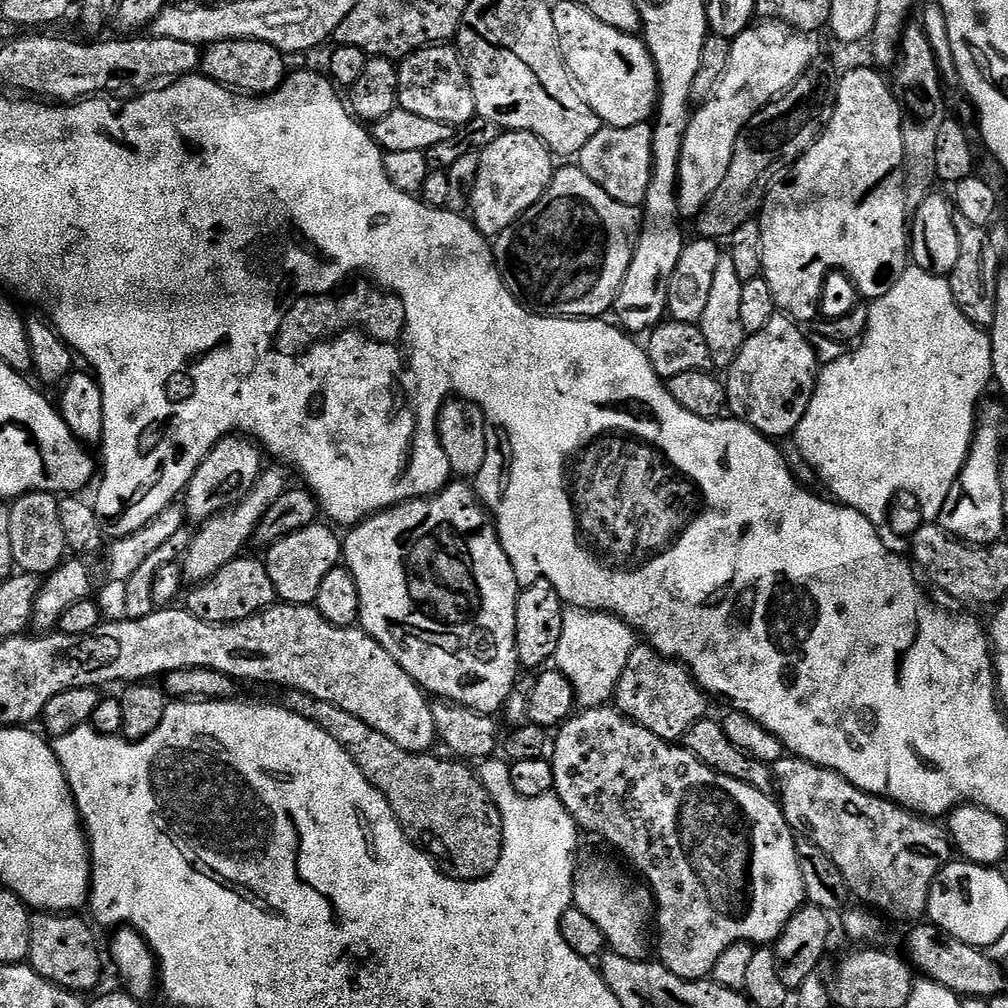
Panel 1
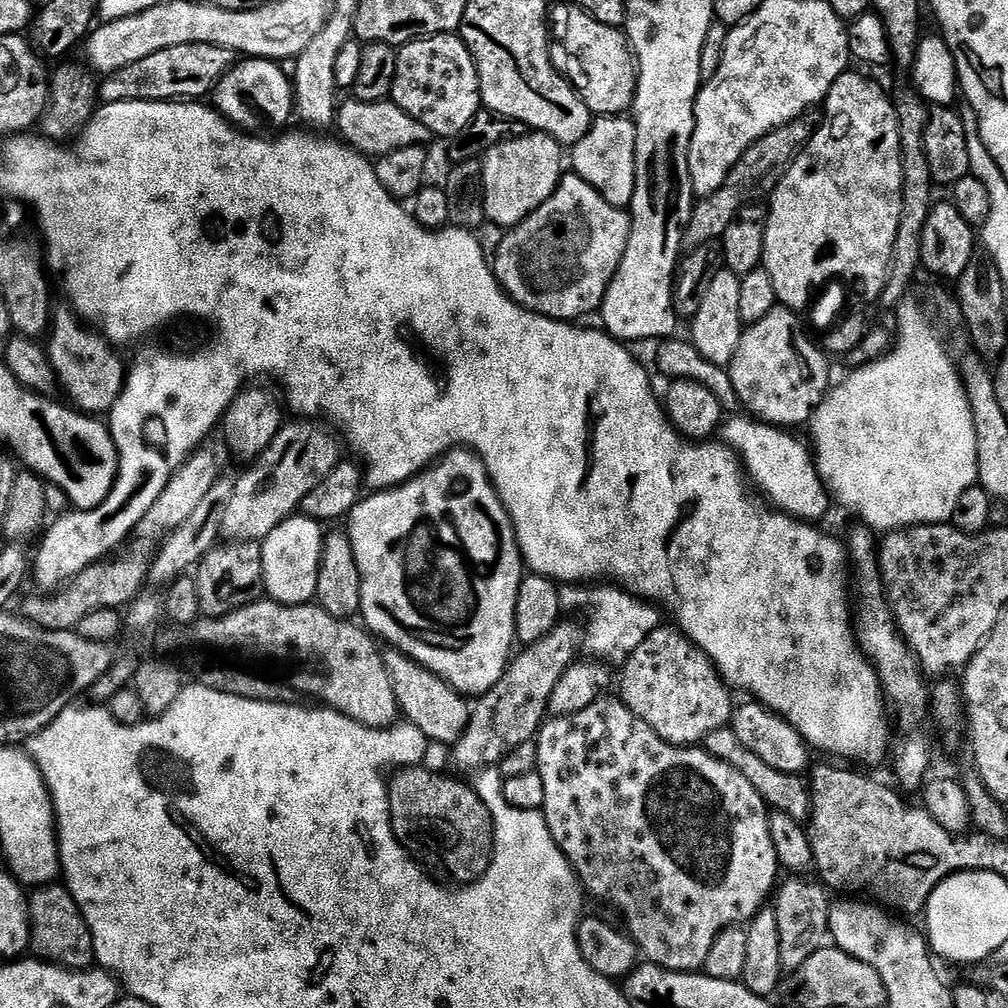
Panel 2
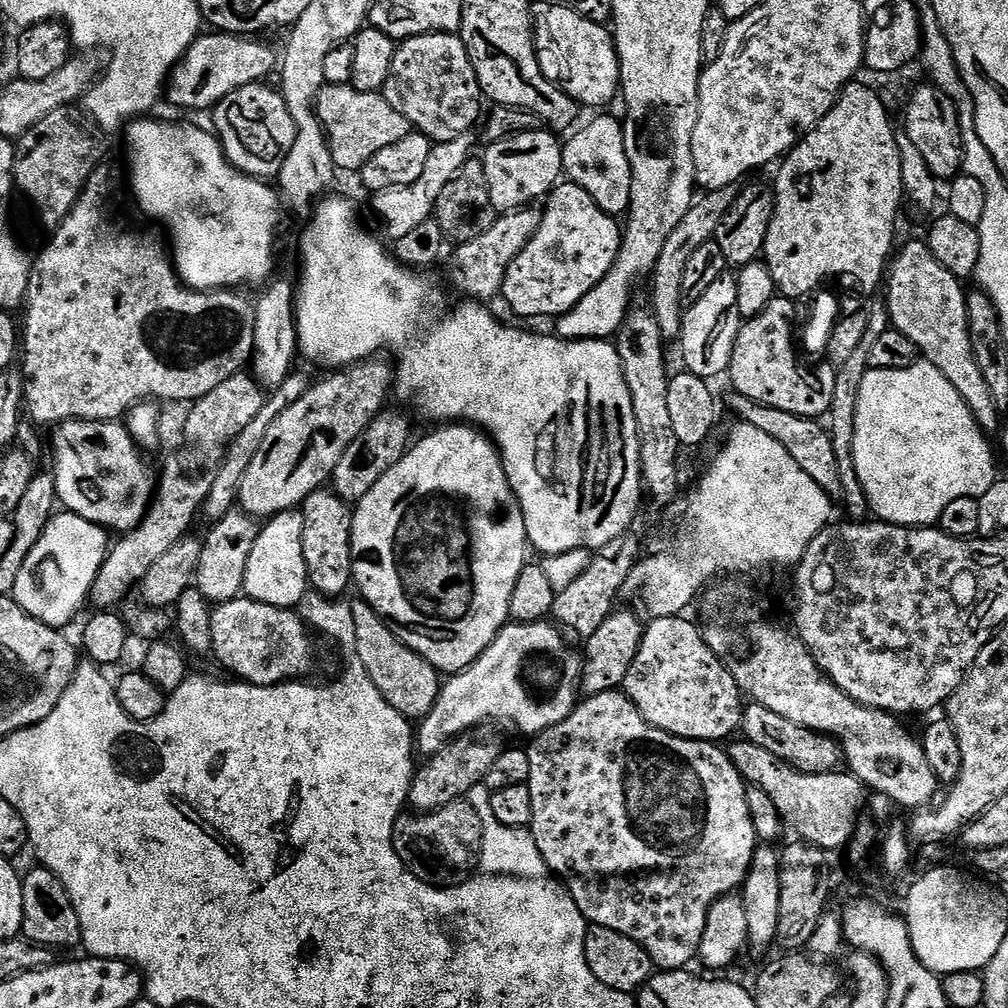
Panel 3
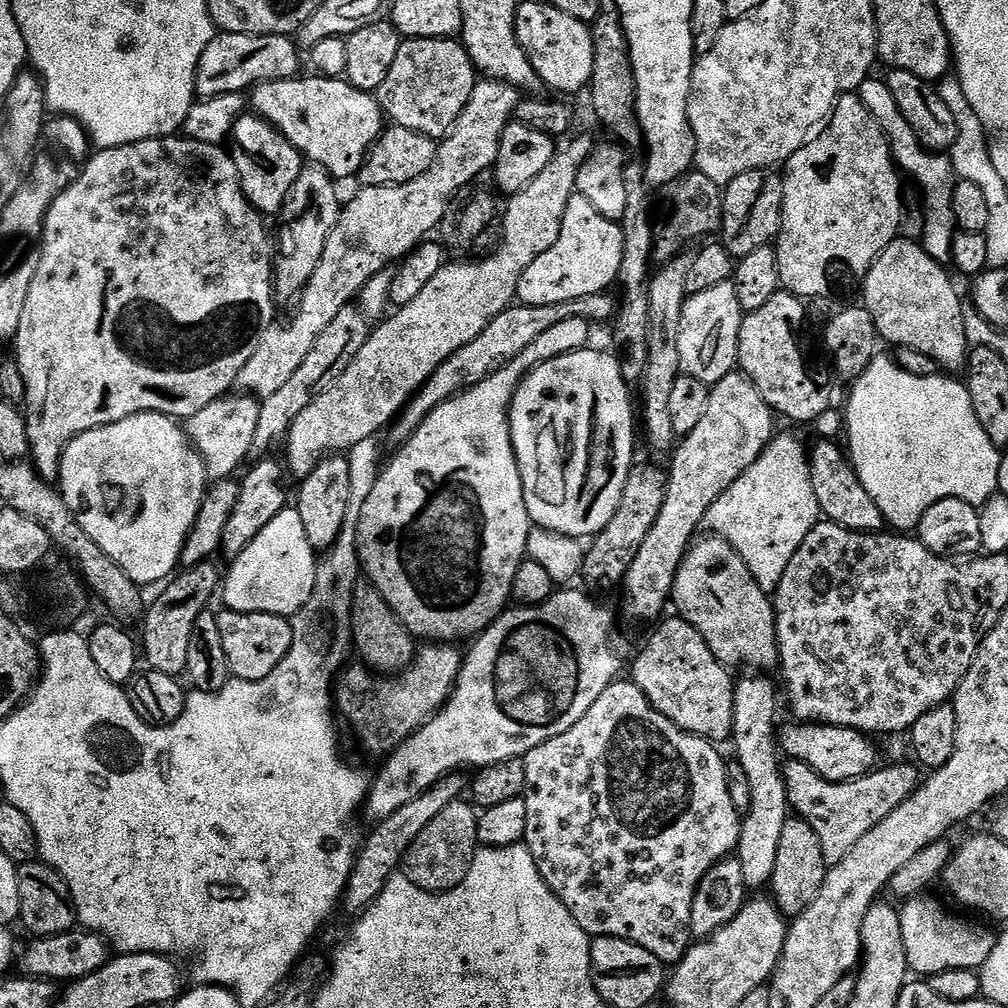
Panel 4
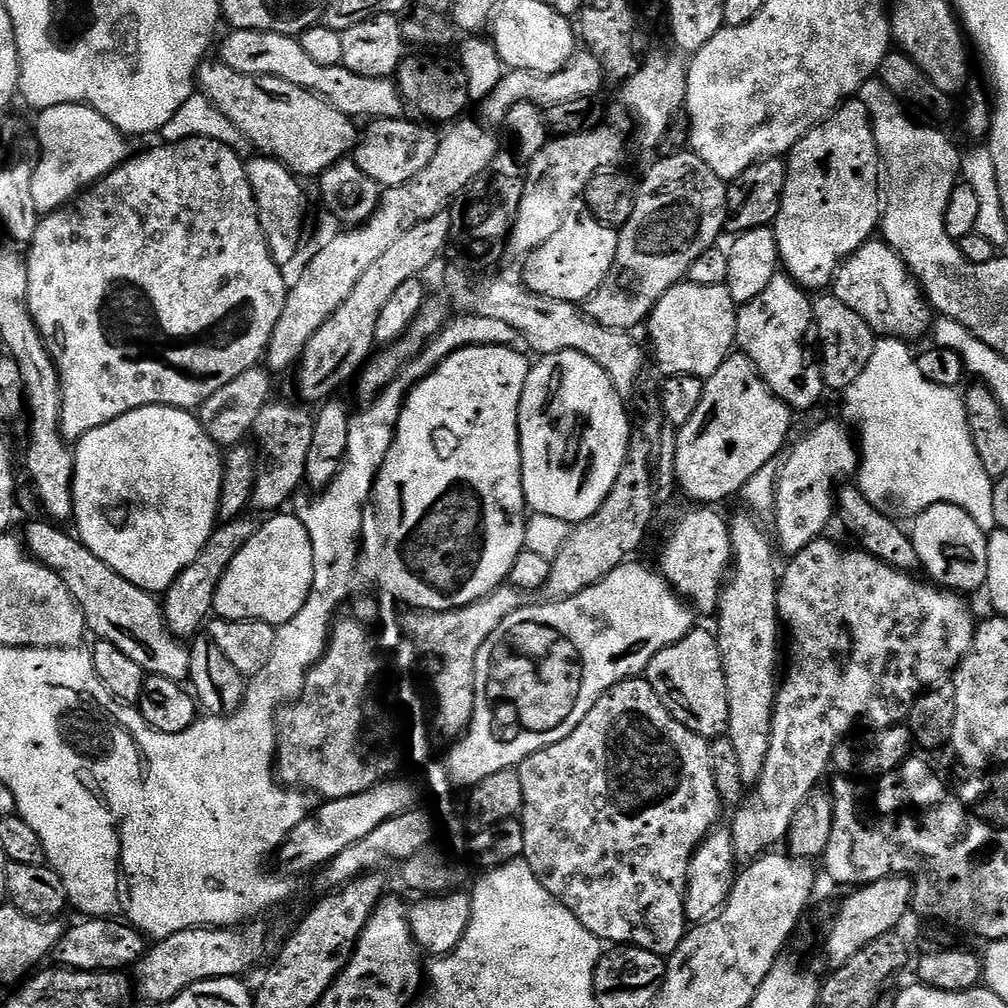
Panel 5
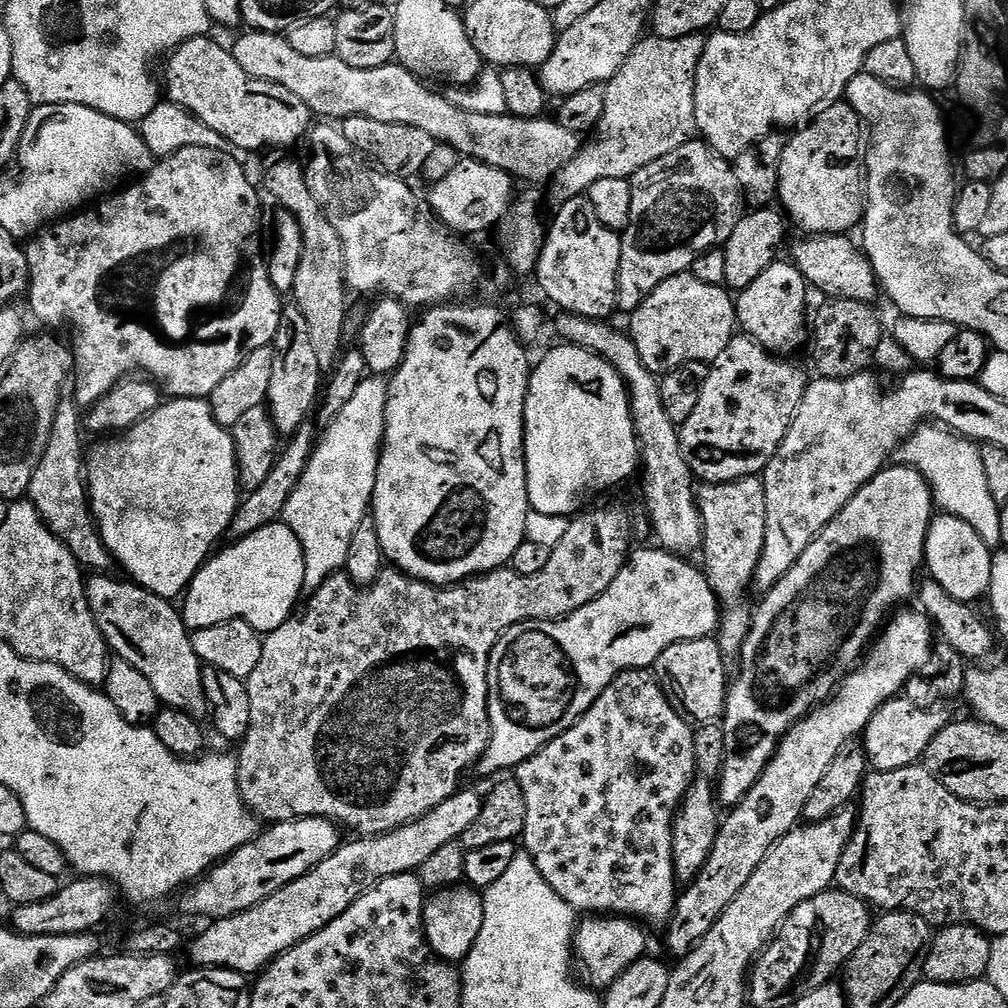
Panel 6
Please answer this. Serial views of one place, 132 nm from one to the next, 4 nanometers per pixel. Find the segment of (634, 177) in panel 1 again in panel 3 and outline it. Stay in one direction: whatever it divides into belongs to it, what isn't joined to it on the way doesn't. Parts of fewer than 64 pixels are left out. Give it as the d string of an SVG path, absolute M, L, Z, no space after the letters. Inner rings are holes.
M600 116L582 128L572 134L577 136L569 135L568 144L566 140L563 145L564 176L586 190L586 194L594 198L594 202L603 212L607 212L609 216L623 217L632 205L632 171L626 152L623 123L612 116Z

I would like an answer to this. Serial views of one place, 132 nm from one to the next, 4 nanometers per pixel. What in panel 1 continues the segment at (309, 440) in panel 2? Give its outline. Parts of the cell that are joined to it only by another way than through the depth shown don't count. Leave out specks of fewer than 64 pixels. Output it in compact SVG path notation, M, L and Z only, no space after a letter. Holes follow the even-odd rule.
M265 467L261 471L255 488L243 500L239 500L232 508L219 512L214 518L203 521L199 525L200 533L191 537L188 551L182 557L185 581L191 582L193 585L204 583L214 574L218 574L218 570L222 570L222 566L226 566L226 562L235 560L237 556L241 555L247 549L244 547L248 543L250 545L253 543L256 528L262 522L266 510L270 510L270 506L274 506L274 502L278 502L278 498L290 484L290 481L284 477L285 469L283 467L272 467L276 468Z

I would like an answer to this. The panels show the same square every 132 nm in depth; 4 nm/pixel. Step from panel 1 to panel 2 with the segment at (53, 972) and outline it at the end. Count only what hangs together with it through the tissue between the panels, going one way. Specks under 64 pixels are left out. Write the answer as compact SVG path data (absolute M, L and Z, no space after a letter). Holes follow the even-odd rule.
M53 882L35 889L28 896L28 921L32 924L31 951L45 964L56 964L69 970L93 967L96 955L90 930L80 912L78 902L63 883Z

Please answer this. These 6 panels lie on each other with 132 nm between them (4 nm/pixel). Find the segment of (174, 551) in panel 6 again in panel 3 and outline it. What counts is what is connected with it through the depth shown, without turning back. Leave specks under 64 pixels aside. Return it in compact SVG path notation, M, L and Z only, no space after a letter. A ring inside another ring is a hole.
M66 420L51 432L50 456L56 459L54 475L59 503L72 515L102 524L116 534L137 528L152 502L154 476L148 473L140 457L141 449L127 427L103 420Z

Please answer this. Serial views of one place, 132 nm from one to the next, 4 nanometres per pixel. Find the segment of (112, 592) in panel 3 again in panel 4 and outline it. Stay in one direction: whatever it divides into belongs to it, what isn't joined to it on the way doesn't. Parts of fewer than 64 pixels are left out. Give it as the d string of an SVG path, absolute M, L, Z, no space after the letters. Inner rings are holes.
M247 394L219 396L210 406L202 406L198 414L187 417L186 435L189 444L204 457L204 467L209 481L226 480L241 471L240 463L252 456L254 430L258 430L260 400Z

